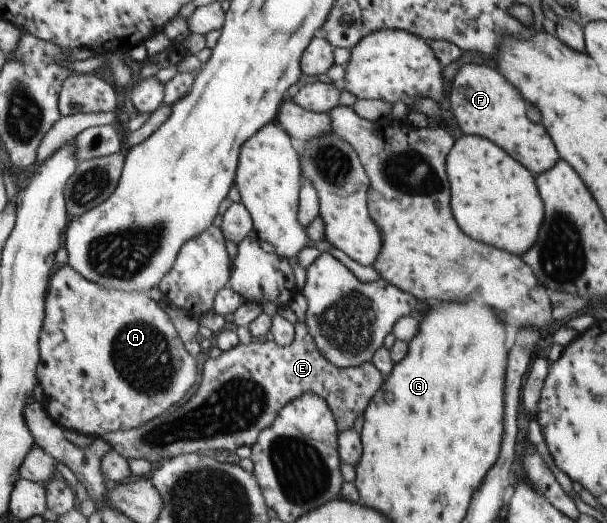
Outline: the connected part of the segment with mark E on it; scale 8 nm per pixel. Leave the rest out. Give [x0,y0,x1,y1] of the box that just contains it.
[100,322,384,467]

